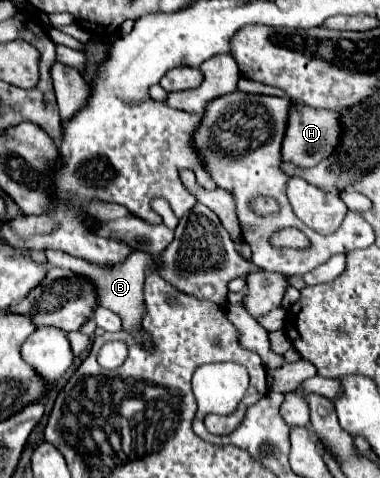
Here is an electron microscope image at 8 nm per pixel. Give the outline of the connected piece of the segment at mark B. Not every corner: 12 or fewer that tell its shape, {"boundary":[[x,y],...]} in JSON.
{"boundary":[[45,250],[51,266],[83,274],[99,286],[99,306],[153,350],[143,330],[145,268],[153,256],[133,252],[99,266],[61,250]]}

